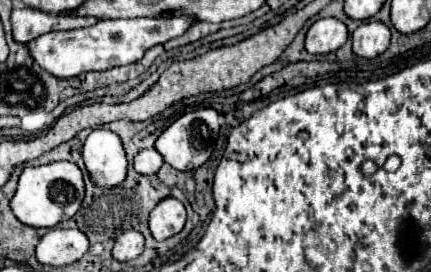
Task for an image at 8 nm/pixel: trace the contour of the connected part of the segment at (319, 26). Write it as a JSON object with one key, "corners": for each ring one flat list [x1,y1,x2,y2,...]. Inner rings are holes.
{"corners":[[320,18,306,32,306,50,310,54,328,54,338,50,348,38,346,24,338,18]]}

